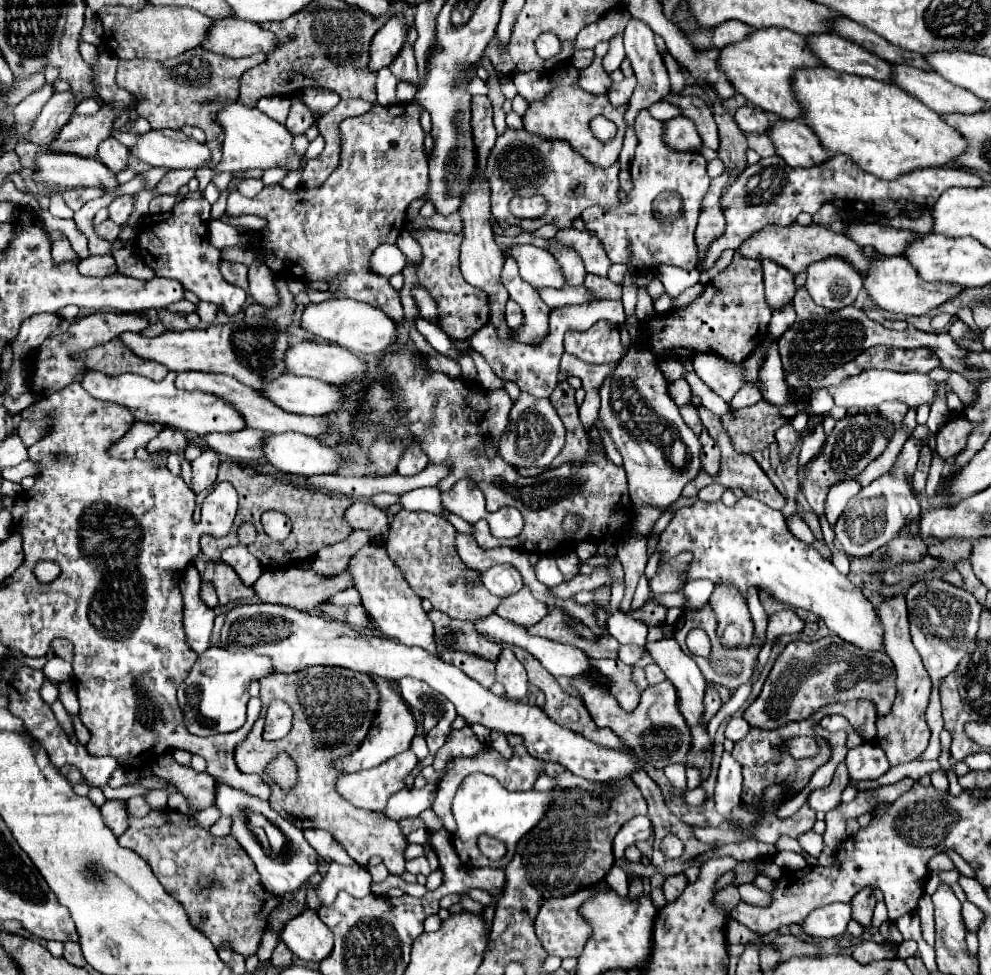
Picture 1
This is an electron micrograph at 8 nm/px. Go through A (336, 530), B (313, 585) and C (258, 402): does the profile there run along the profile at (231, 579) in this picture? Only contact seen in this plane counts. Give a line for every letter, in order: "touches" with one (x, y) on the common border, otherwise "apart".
A: touches (209, 559)
B: touches (253, 592)
C: apart

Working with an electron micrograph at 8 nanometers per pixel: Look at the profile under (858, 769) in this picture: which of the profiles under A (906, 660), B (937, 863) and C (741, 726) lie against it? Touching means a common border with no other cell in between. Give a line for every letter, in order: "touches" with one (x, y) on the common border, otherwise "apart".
A: touches (884, 752)
B: apart
C: apart

